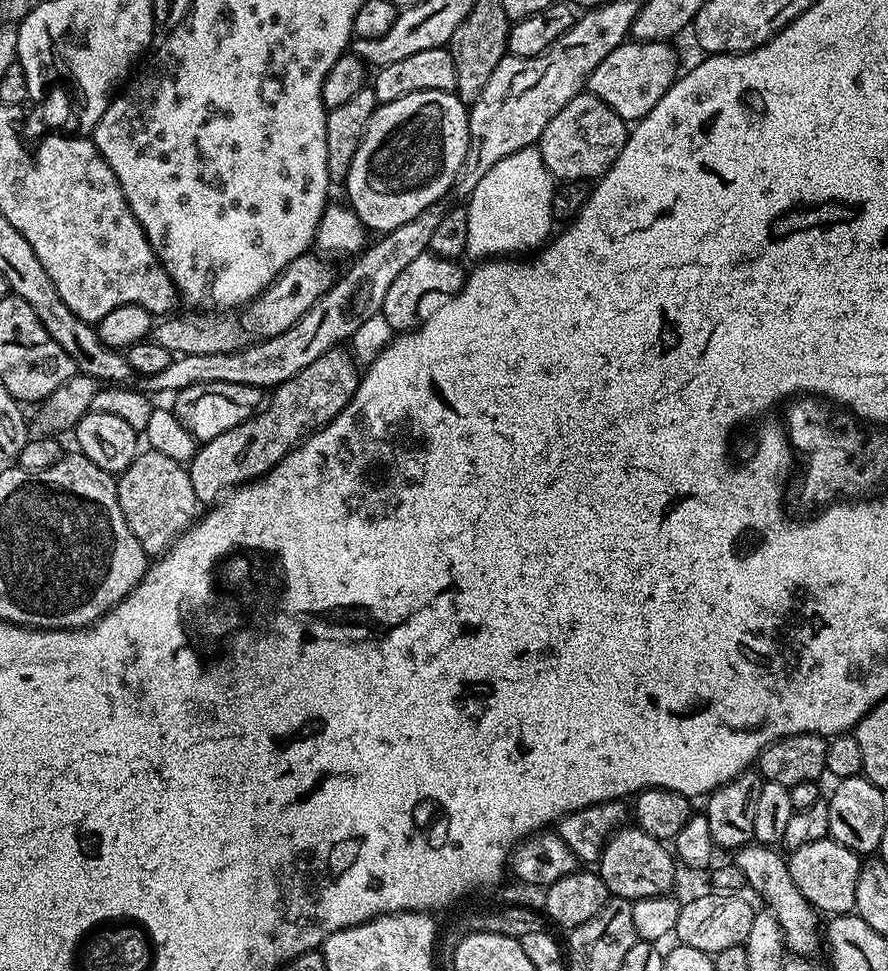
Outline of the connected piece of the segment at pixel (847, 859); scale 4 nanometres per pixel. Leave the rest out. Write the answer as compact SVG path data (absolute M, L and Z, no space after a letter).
M825 838L818 842L810 842L810 846L802 846L787 857L790 878L794 886L811 902L817 913L842 916L855 909L854 890L858 890L858 874L861 857L842 846L836 840Z

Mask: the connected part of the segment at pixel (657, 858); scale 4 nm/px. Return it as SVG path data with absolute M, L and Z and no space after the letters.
M625 826L609 836L600 852L598 871L612 896L641 900L667 896L676 884L677 861L665 841L646 834L635 826Z

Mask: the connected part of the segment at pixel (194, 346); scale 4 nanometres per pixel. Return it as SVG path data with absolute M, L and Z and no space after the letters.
M305 254L294 258L280 271L274 281L262 294L258 294L252 301L235 312L224 310L219 314L205 314L196 310L192 316L169 315L161 319L152 329L151 340L158 346L166 346L173 354L226 354L236 352L250 344L257 344L260 340L278 338L278 334L286 334L302 314L326 294L326 290L334 283L334 275L328 269L329 261L316 254Z

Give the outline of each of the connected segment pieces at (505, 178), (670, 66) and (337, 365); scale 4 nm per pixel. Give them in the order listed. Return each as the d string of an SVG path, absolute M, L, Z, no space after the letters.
M524 154L507 156L502 158L502 162L490 166L486 178L474 186L472 195L468 197L466 223L470 231L466 233L466 253L473 256L473 261L528 254L539 249L553 235L552 171L542 162L527 160L526 157Z
M641 40L619 44L592 73L588 75L587 91L593 92L602 102L614 110L626 122L641 120L654 106L658 106L658 98L670 90L676 80L676 52L671 43L663 40Z
M347 347L331 348L322 358L310 362L306 370L298 370L294 378L275 388L256 415L234 426L234 430L218 434L218 438L203 441L186 465L199 503L215 505L240 485L259 480L301 440L329 424L347 406L360 384L361 375L356 367L357 361Z

